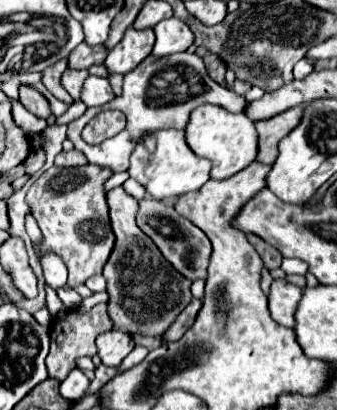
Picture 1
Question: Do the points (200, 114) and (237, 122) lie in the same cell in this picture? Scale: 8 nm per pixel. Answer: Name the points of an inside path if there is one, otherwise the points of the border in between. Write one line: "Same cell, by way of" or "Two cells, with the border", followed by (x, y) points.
Same cell, by way of (199, 119)

